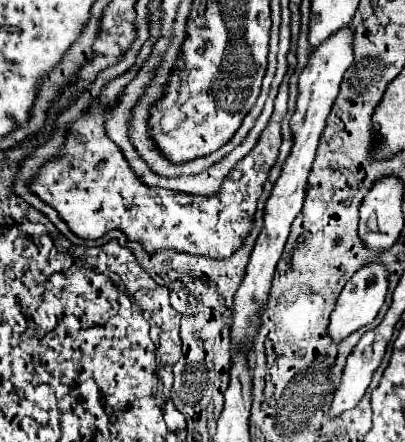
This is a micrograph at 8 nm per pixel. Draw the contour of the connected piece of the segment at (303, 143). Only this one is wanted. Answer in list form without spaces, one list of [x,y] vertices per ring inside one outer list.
[[[343,26],[343,30],[339,30],[339,34],[331,34],[331,38],[327,42],[323,42],[323,46],[319,46],[319,50],[315,50],[315,54],[309,56],[309,64],[305,66],[305,70],[299,76],[299,98],[297,98],[297,110],[291,116],[291,130],[293,130],[293,138],[295,144],[291,148],[291,154],[283,166],[283,174],[281,178],[275,182],[273,192],[265,204],[265,224],[263,230],[255,242],[251,260],[247,264],[247,272],[245,278],[235,294],[235,302],[233,302],[233,318],[231,318],[231,350],[253,350],[253,344],[257,340],[259,334],[259,326],[261,322],[261,314],[267,306],[269,300],[269,290],[271,290],[271,280],[273,280],[273,272],[275,266],[281,258],[285,240],[289,236],[289,226],[295,220],[295,216],[301,212],[303,208],[303,198],[305,198],[305,188],[307,188],[307,174],[311,170],[313,158],[315,158],[315,150],[319,144],[319,134],[325,128],[325,120],[329,116],[329,110],[339,94],[339,84],[343,80],[345,70],[351,66],[353,62],[353,36],[355,30],[351,30],[351,26]]]

